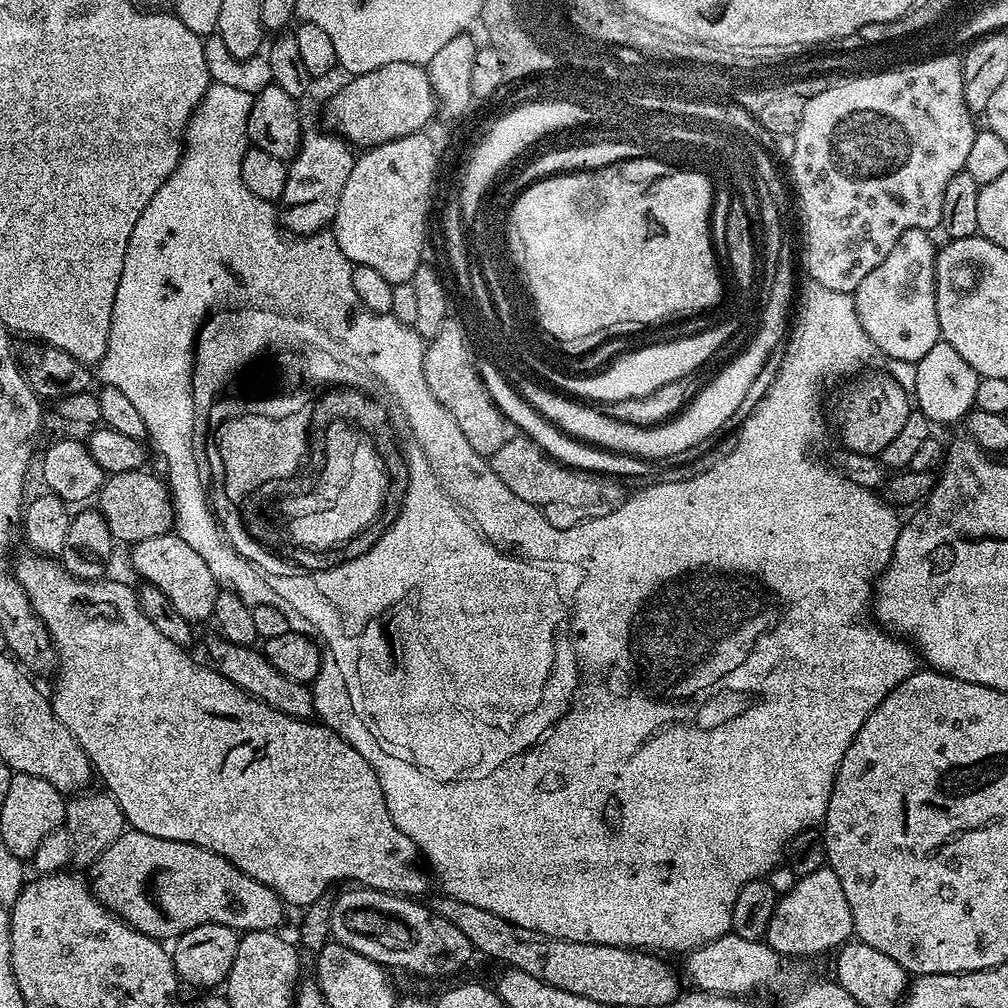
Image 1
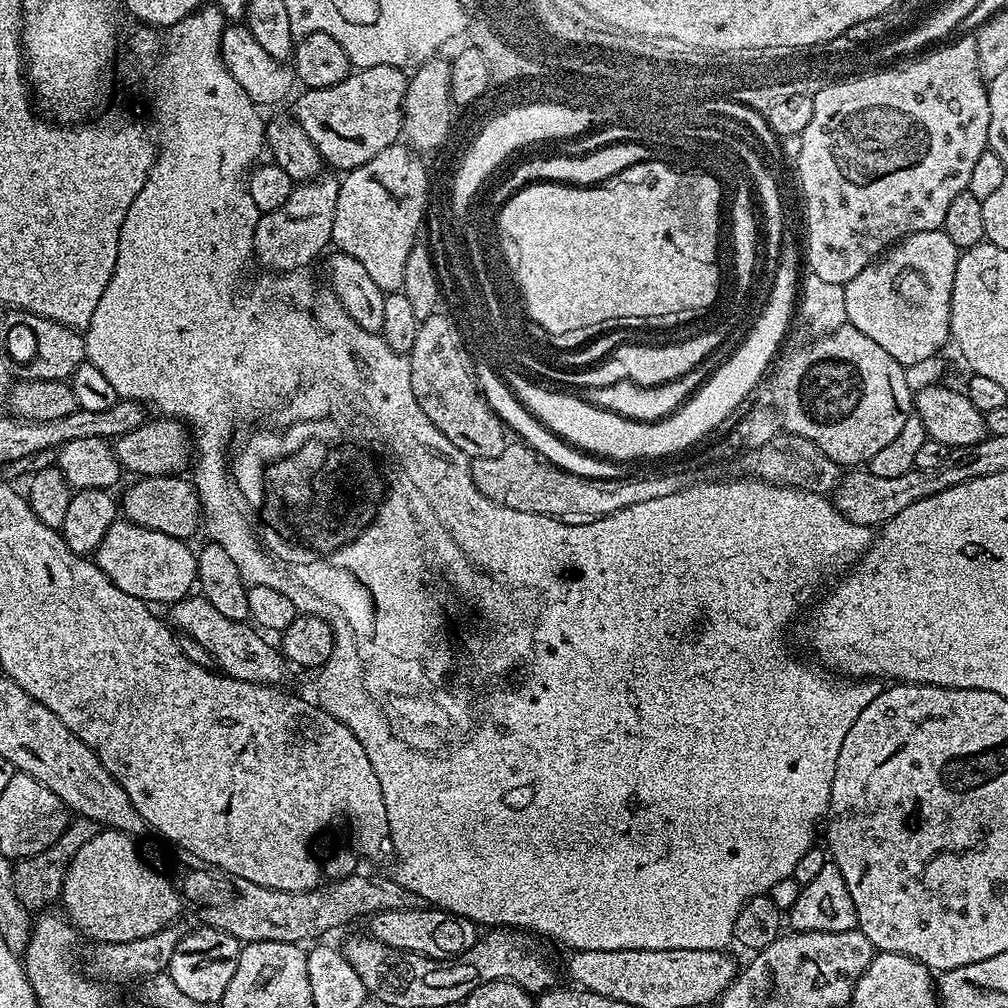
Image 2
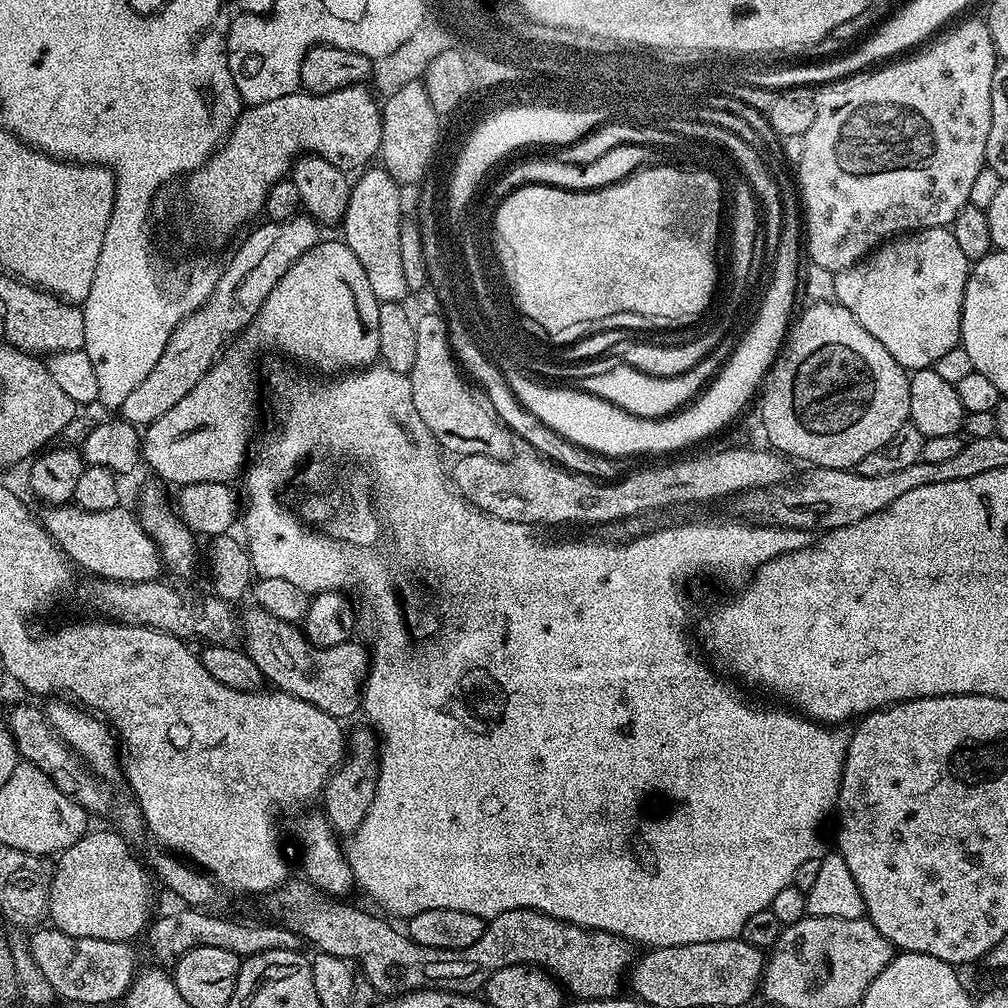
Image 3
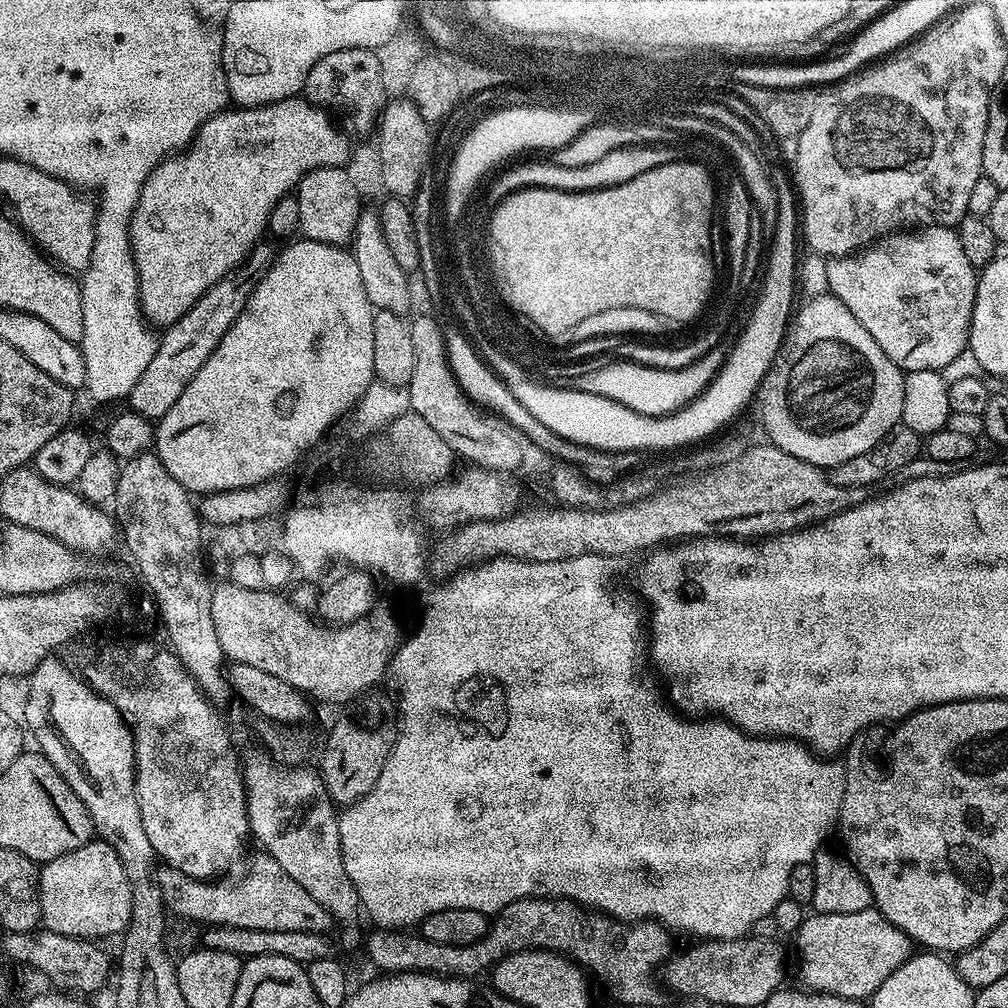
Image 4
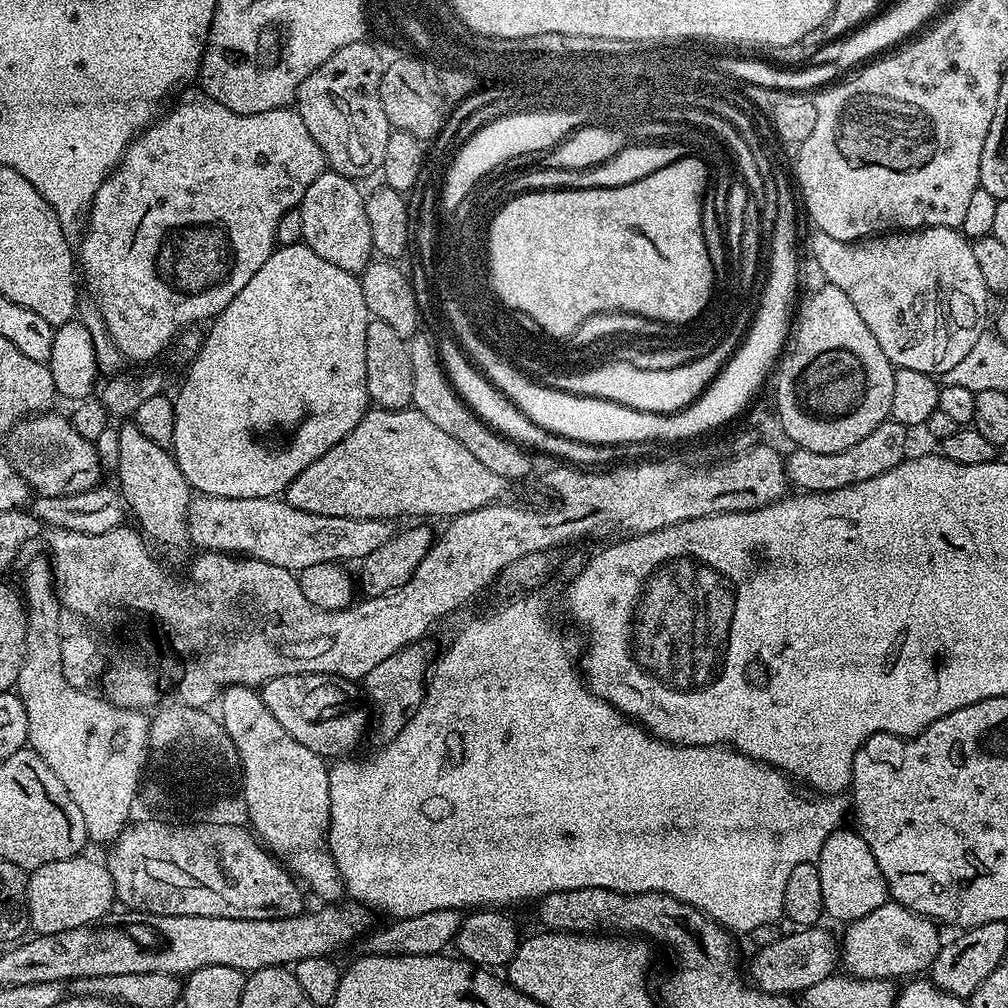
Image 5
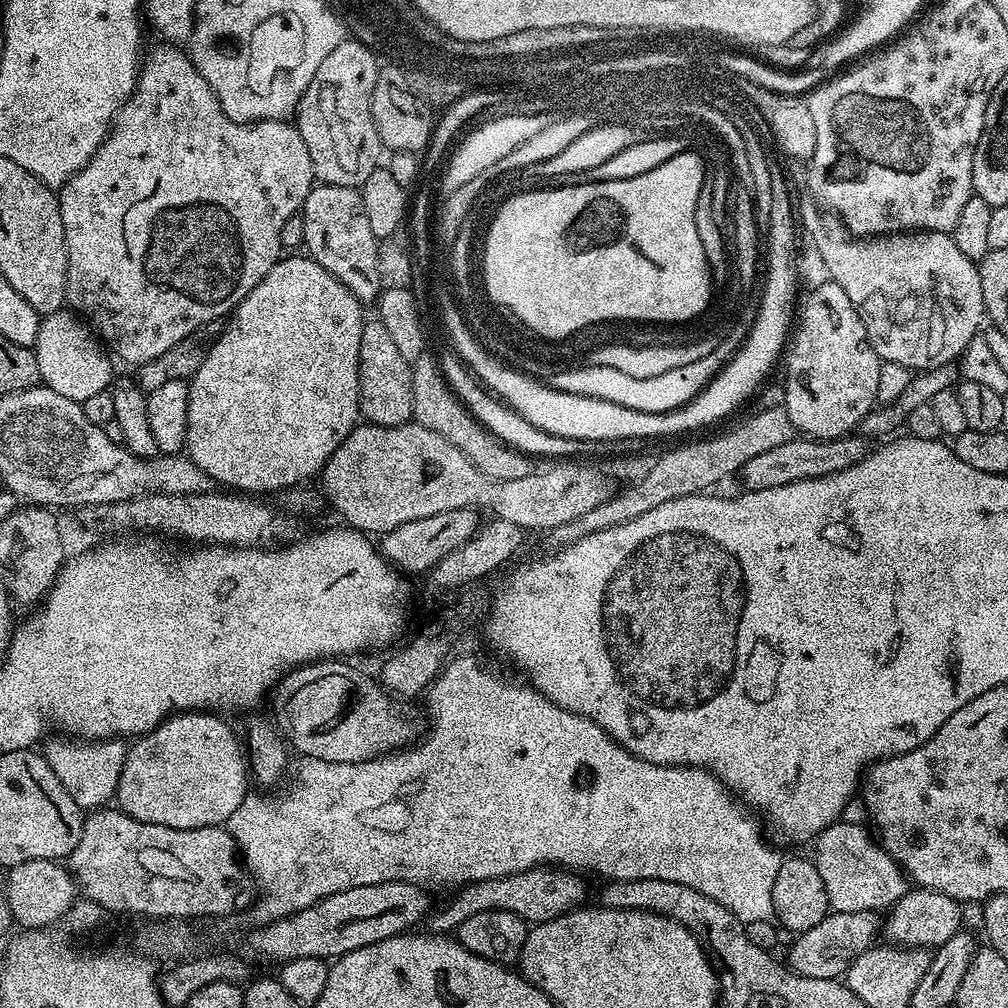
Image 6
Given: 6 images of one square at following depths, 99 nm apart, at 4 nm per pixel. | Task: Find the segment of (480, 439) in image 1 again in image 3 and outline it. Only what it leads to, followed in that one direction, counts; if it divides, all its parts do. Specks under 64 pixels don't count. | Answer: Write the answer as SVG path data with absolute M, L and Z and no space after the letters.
M439 311L424 312L421 316L417 315L415 321L414 366L408 381L418 418L426 422L441 449L456 452L457 457L482 454L495 460L511 460L517 455L518 440L499 416L484 389L473 383L457 363L444 316Z

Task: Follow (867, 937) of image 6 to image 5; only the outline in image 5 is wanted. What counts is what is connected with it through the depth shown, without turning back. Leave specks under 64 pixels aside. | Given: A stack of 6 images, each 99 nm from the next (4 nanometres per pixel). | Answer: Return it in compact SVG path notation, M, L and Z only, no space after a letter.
M824 926L801 927L794 934L770 942L770 946L756 948L754 954L756 957L746 972L751 983L764 992L802 994L810 986L822 982L822 978L833 975L838 968L838 940Z

